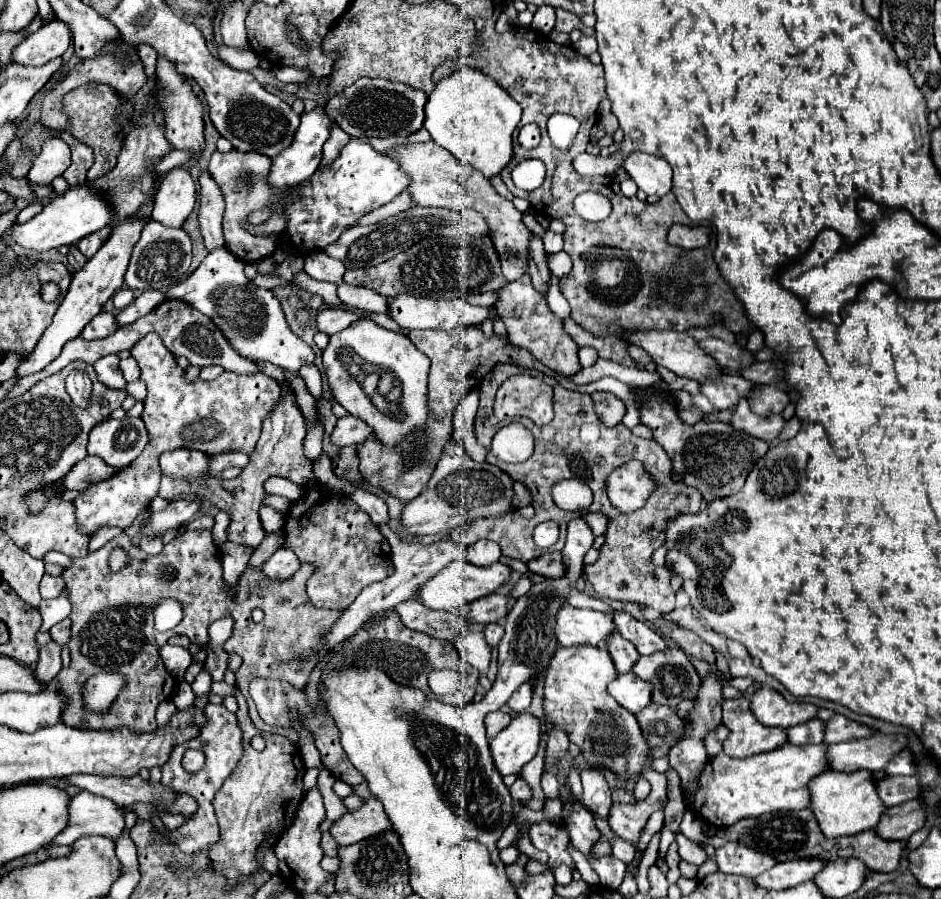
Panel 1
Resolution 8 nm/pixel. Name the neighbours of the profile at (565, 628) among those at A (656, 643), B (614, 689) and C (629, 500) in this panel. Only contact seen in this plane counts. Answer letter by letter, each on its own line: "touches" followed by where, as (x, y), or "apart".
A: touches (612, 622)
B: apart
C: apart

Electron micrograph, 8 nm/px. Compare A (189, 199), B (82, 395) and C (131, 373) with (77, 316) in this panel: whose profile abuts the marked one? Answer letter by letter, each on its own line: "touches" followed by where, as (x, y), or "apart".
A: touches (152, 210)
B: apart
C: apart

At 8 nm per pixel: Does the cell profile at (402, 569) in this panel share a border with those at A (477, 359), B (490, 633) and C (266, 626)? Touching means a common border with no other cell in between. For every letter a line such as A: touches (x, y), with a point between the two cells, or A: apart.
A: apart
B: apart
C: touches (330, 631)

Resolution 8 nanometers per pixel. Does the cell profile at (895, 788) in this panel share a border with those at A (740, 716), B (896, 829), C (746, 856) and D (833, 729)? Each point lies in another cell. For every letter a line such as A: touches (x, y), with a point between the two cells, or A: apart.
A: apart
B: touches (901, 802)
C: apart
D: apart

